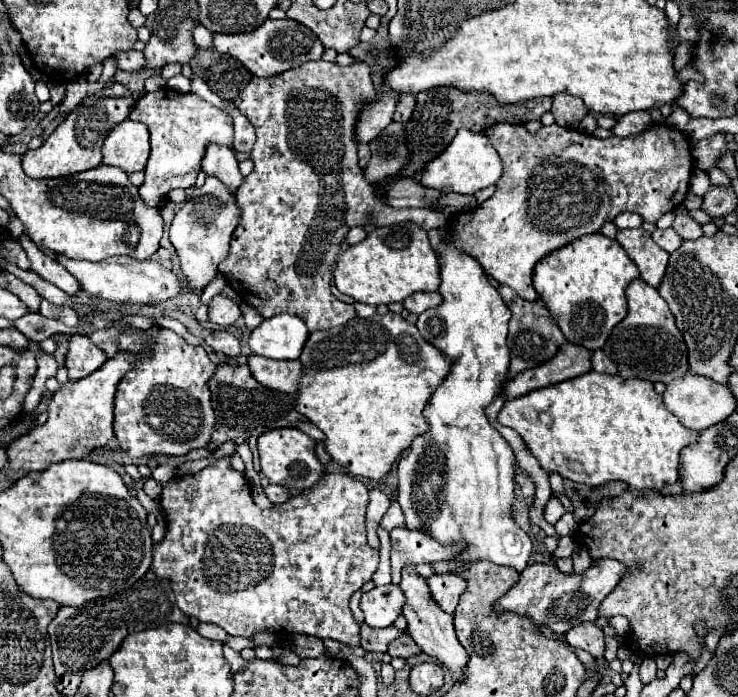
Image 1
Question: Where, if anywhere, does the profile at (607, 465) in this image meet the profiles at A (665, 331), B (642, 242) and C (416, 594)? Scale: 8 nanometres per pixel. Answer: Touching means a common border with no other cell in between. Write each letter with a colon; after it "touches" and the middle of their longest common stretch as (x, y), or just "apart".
A: touches (635, 377)
B: apart
C: apart

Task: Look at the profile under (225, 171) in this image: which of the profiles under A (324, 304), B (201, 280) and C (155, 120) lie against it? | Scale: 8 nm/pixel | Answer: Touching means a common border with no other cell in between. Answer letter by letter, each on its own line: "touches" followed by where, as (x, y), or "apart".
A: touches (240, 185)
B: touches (222, 183)
C: touches (207, 146)

